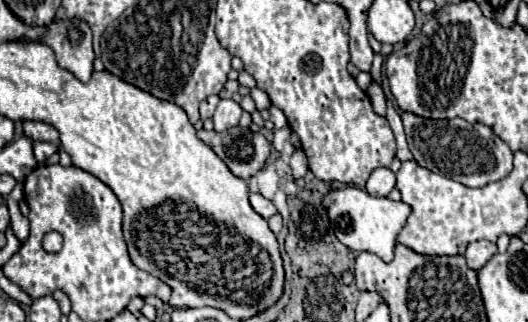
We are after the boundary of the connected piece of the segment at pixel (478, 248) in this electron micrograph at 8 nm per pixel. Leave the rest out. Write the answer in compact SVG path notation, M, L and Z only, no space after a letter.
M478 240L478 242L468 244L464 258L466 258L468 268L478 272L494 254L496 254L496 244L488 242L488 240Z

